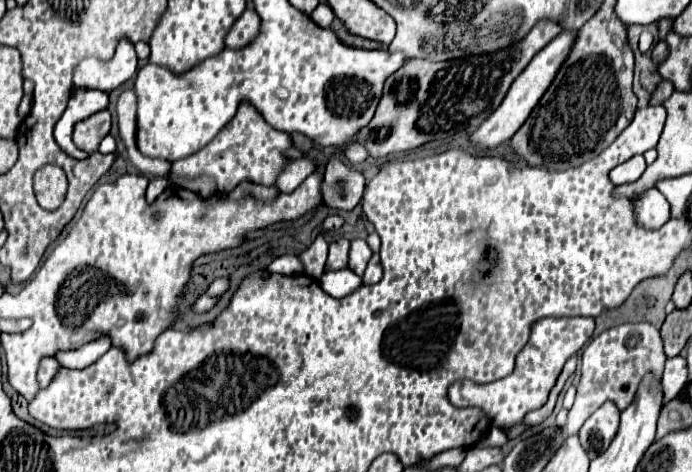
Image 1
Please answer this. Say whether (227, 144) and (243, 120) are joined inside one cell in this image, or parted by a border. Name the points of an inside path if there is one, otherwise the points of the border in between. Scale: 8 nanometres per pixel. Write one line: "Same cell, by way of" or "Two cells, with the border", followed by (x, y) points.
Same cell, by way of (241, 128)

